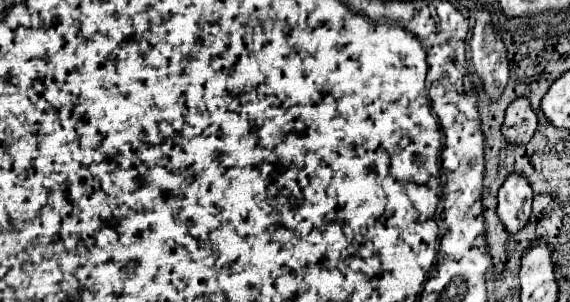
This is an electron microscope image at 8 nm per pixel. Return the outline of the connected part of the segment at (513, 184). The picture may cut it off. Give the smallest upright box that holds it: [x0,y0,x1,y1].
[496,175,532,235]

